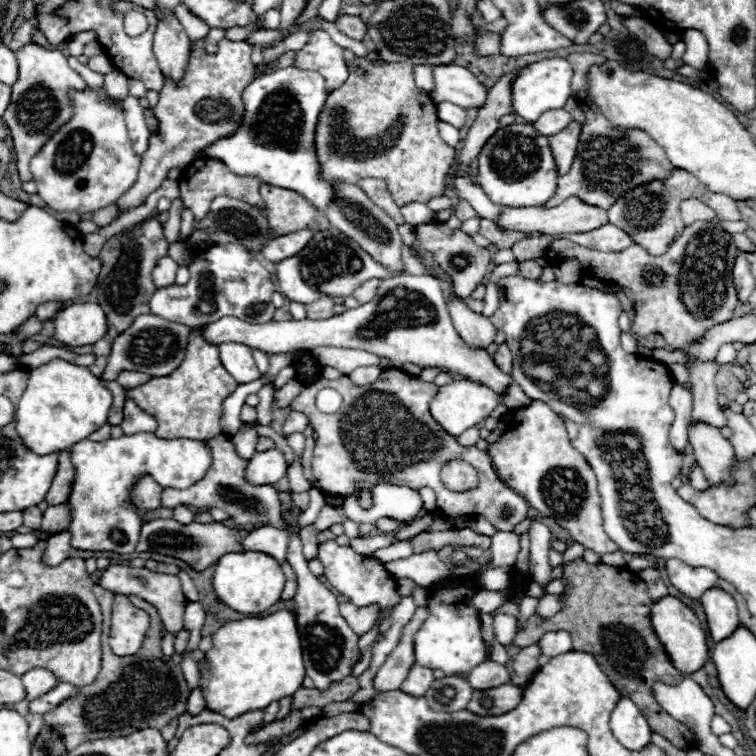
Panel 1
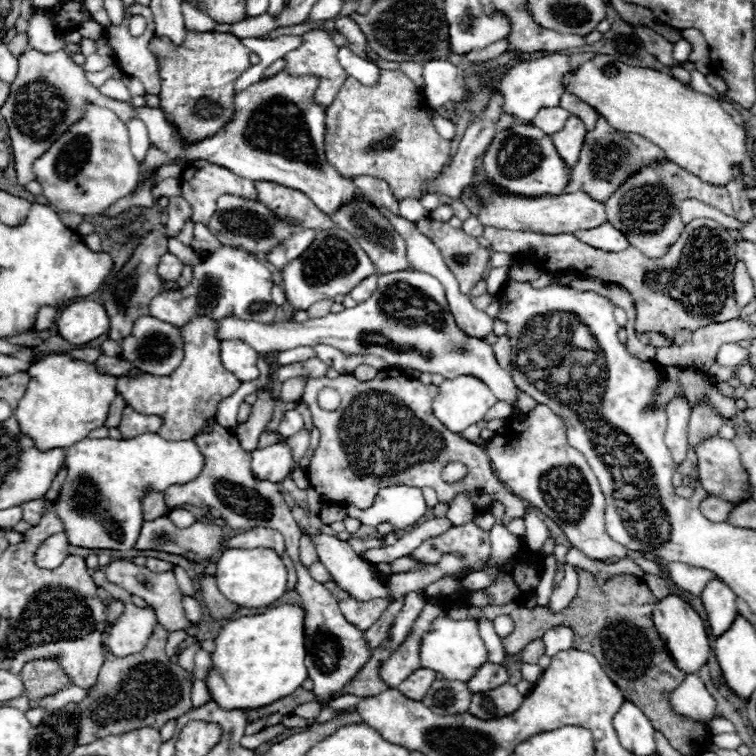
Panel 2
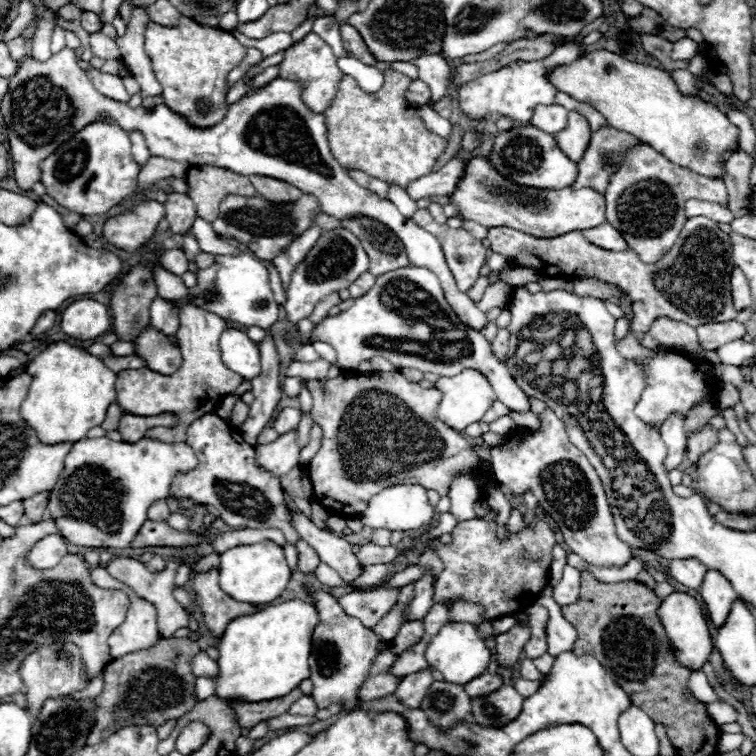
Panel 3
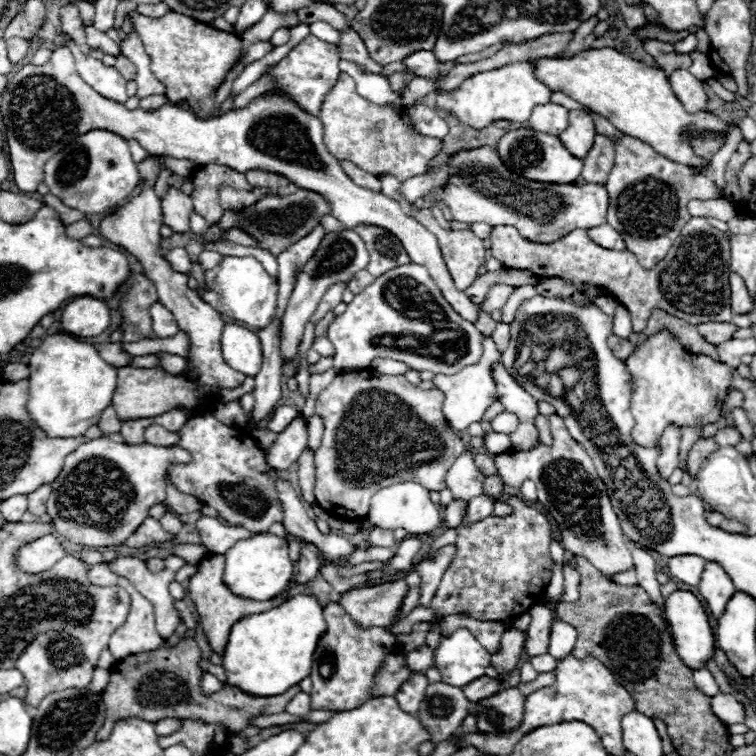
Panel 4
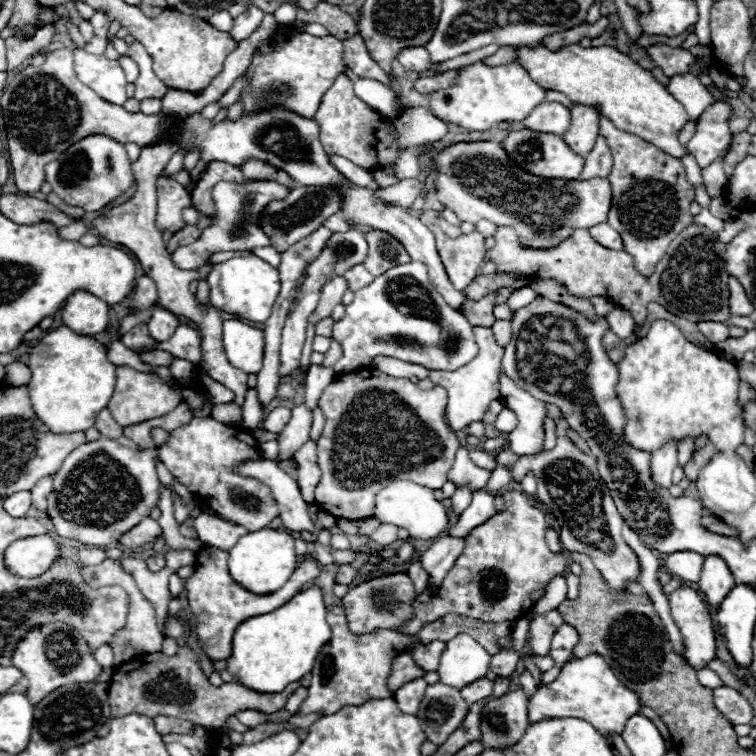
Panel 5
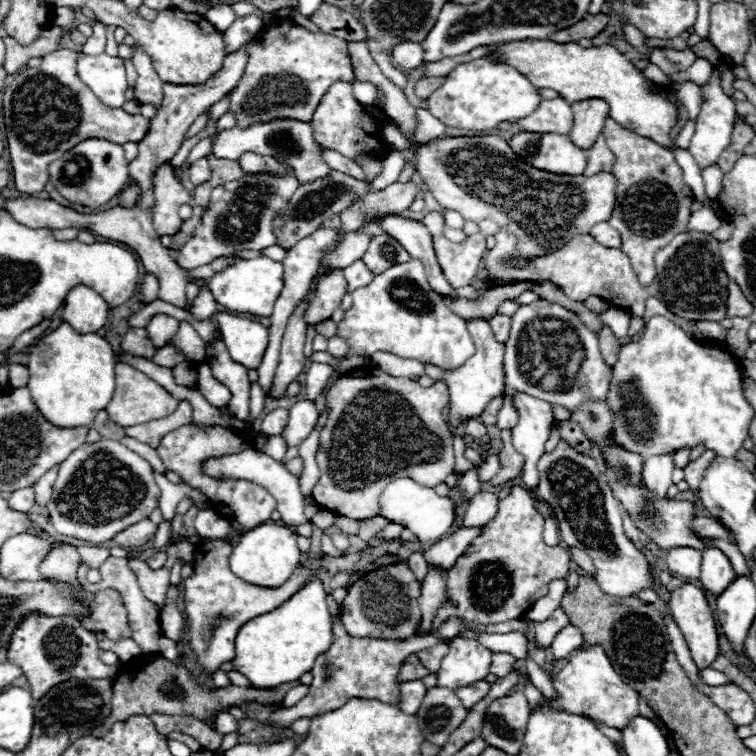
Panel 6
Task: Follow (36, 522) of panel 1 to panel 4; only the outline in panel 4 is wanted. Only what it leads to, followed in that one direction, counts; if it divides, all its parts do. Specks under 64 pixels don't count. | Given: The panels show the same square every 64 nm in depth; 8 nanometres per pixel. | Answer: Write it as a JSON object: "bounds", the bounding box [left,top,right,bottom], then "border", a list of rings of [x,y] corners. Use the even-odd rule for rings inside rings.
{"bounds":[28,484,52,516],"border":[[[42,484],[38,490],[34,490],[32,494],[28,494],[28,510],[30,510],[34,516],[46,514],[46,500],[48,500],[50,492],[52,492],[50,484]]]}

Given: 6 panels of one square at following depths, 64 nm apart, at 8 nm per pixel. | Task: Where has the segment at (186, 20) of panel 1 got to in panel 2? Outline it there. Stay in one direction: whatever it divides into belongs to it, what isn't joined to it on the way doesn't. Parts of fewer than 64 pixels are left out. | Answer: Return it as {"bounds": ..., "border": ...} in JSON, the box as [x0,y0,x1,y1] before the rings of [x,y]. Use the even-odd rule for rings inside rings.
{"bounds":[181,2,217,32],"border":[[[183,2],[181,5],[184,25],[187,30],[195,32],[207,32],[214,29],[217,23],[212,18],[193,7],[192,4]]]}

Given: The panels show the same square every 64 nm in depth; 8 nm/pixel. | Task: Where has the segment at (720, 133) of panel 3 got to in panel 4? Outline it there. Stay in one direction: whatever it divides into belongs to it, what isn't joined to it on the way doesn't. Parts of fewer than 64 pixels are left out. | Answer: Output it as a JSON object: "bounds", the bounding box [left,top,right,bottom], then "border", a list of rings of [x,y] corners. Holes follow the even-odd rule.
{"bounds":[532,48,728,170],"border":[[[590,48],[574,54],[572,58],[536,58],[532,64],[534,76],[550,90],[568,94],[592,112],[608,118],[618,130],[624,130],[624,134],[632,134],[642,142],[648,142],[654,150],[658,150],[658,154],[664,154],[674,162],[704,170],[706,166],[688,146],[690,138],[700,134],[704,128],[728,132],[728,124],[712,112],[688,114],[672,92],[668,76],[660,68],[648,68],[614,48]]]}

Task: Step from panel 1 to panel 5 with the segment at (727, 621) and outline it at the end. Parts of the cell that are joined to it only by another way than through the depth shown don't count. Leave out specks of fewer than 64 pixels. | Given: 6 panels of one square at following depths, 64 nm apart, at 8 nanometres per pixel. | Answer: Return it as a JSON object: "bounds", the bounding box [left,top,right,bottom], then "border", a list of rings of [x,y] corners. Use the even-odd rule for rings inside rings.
{"bounds":[698,554,734,608],"border":[[[708,554],[702,564],[702,576],[698,586],[700,586],[700,592],[706,594],[708,604],[718,608],[718,602],[728,594],[728,590],[732,590],[734,576],[720,556]]]}

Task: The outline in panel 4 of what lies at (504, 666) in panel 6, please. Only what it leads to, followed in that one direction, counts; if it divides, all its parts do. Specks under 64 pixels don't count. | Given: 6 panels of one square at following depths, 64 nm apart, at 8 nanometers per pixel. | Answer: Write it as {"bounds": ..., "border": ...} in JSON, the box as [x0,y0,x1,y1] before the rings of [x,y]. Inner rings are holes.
{"bounds":[492,628,526,674],"border":[[[510,628],[504,632],[500,650],[496,654],[492,654],[492,666],[496,668],[498,674],[508,674],[510,670],[516,668],[524,642],[526,642],[524,632],[518,632],[516,628]]]}

